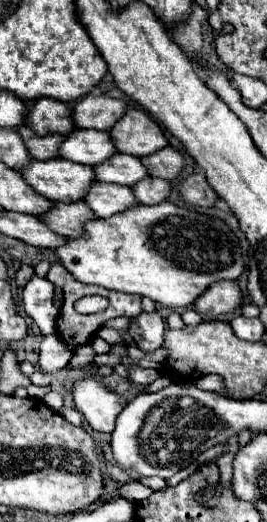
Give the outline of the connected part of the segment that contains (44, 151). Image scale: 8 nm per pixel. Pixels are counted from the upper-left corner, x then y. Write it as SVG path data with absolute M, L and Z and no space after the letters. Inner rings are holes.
M28 126L18 128L18 134L24 138L26 148L30 150L34 160L50 160L50 158L60 158L58 154L58 144L62 144L64 136L58 134L48 134L48 136L38 136L34 130Z

